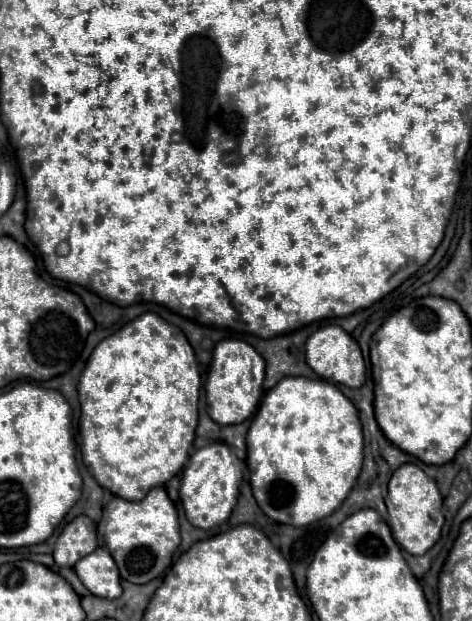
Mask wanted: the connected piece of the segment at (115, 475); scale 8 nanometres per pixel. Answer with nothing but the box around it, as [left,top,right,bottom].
[79,313,202,501]

